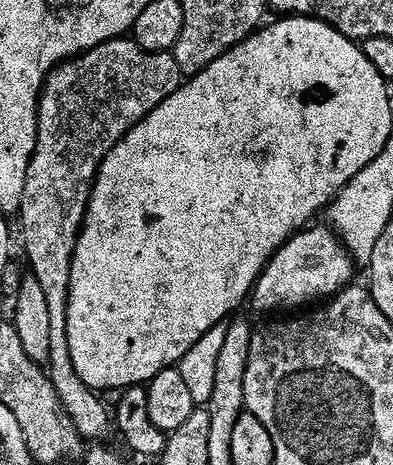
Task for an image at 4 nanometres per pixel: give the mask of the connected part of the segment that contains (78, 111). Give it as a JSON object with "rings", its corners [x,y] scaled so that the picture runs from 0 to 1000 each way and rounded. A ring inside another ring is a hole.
{"rings":[[[303,82],[150,138],[117,170],[97,219],[97,312],[71,357],[51,458],[56,516],[66,523],[74,574],[122,641],[125,699],[132,701],[122,806],[132,830],[142,830],[142,847],[153,847],[163,882],[173,882],[173,899],[183,899],[219,951],[267,948],[260,944],[285,929],[285,886],[260,871],[262,854],[224,832],[204,804],[193,804],[193,787],[183,787],[173,744],[173,641],[188,531],[219,471],[229,406],[249,359],[260,355],[272,314],[293,308],[290,284],[328,284],[466,178],[463,153],[433,112],[369,112],[338,84]]]}

